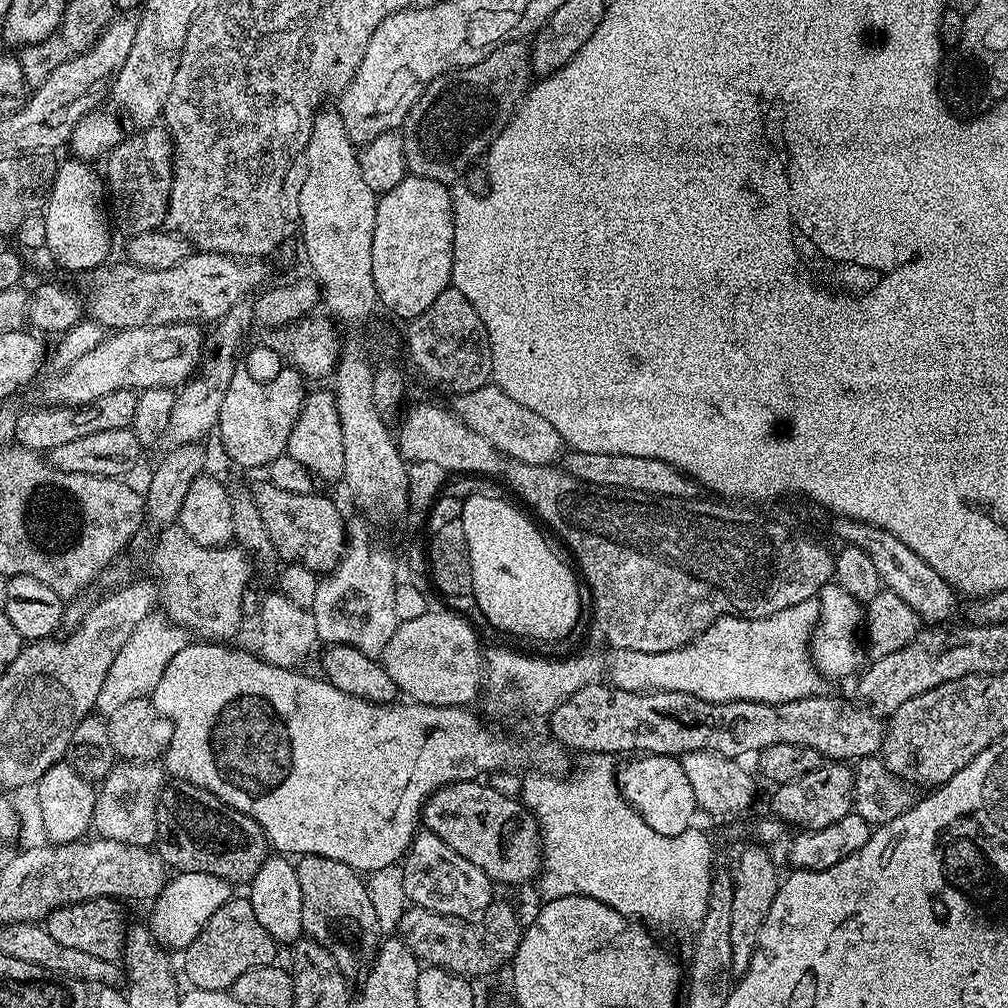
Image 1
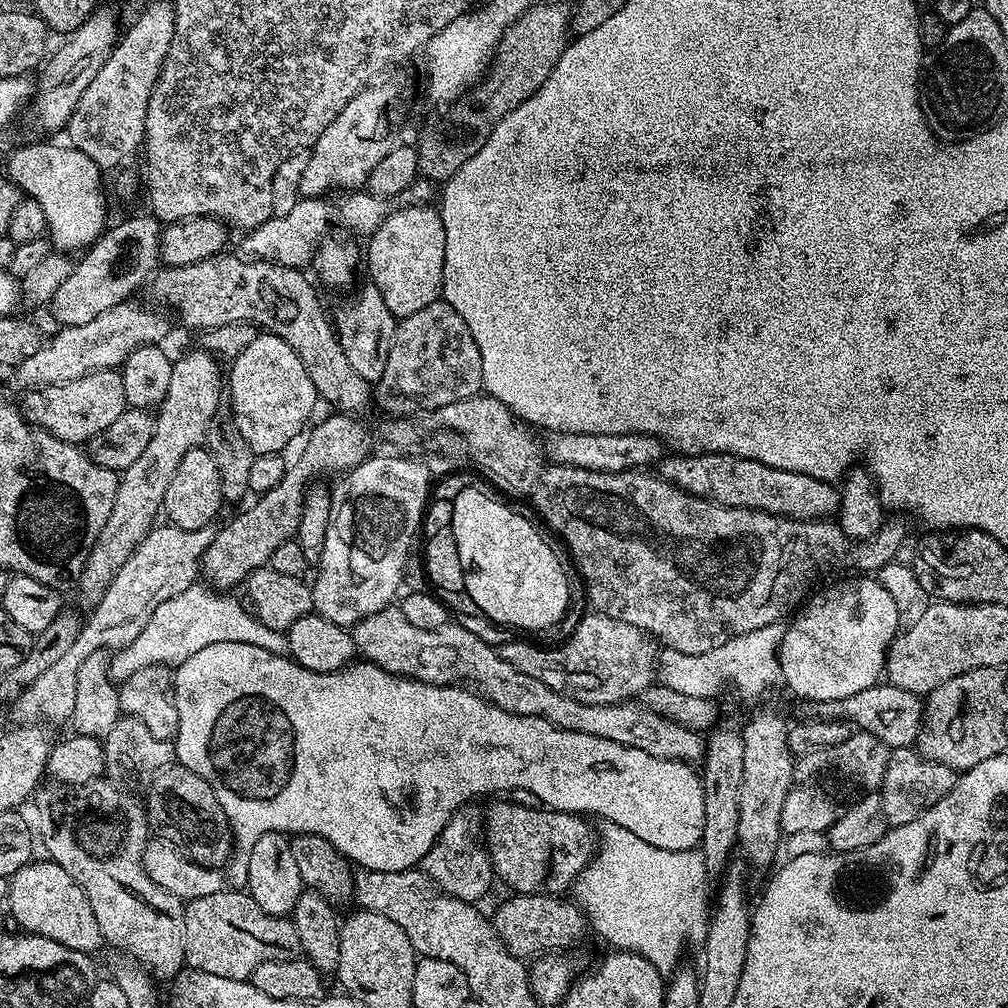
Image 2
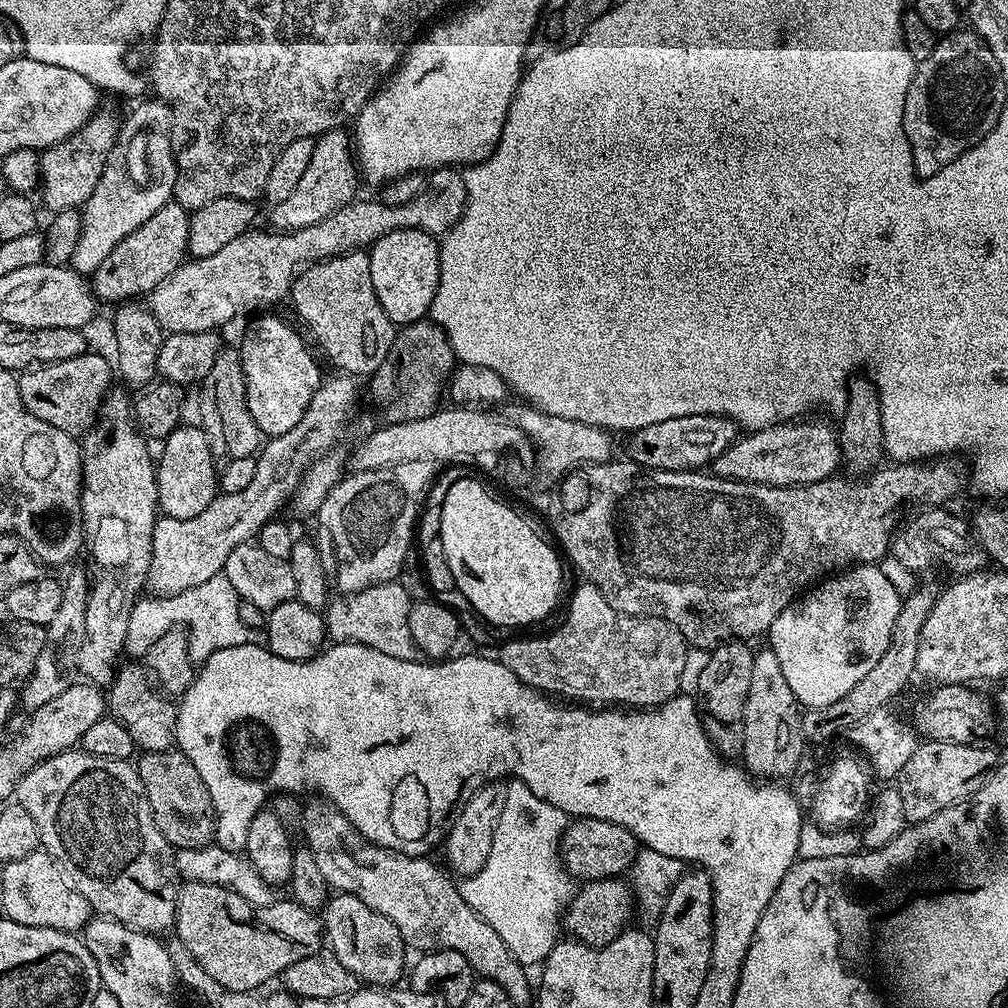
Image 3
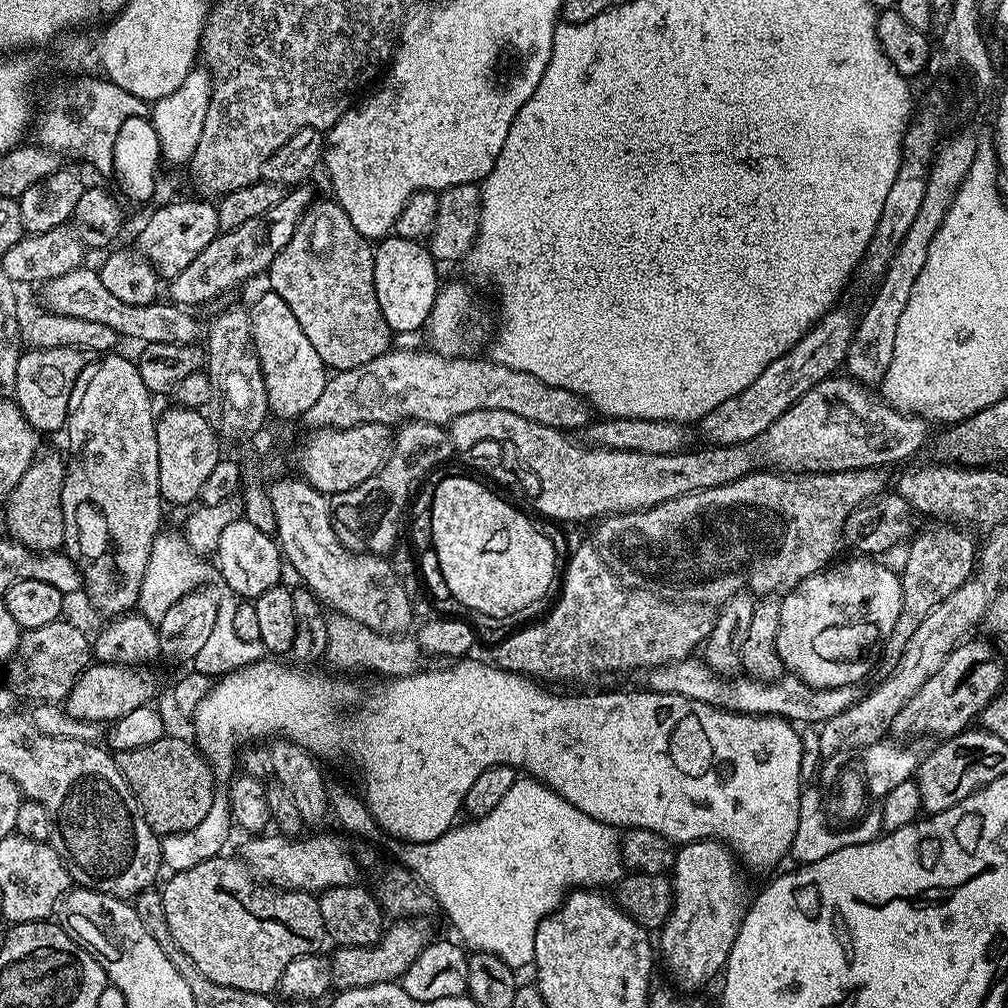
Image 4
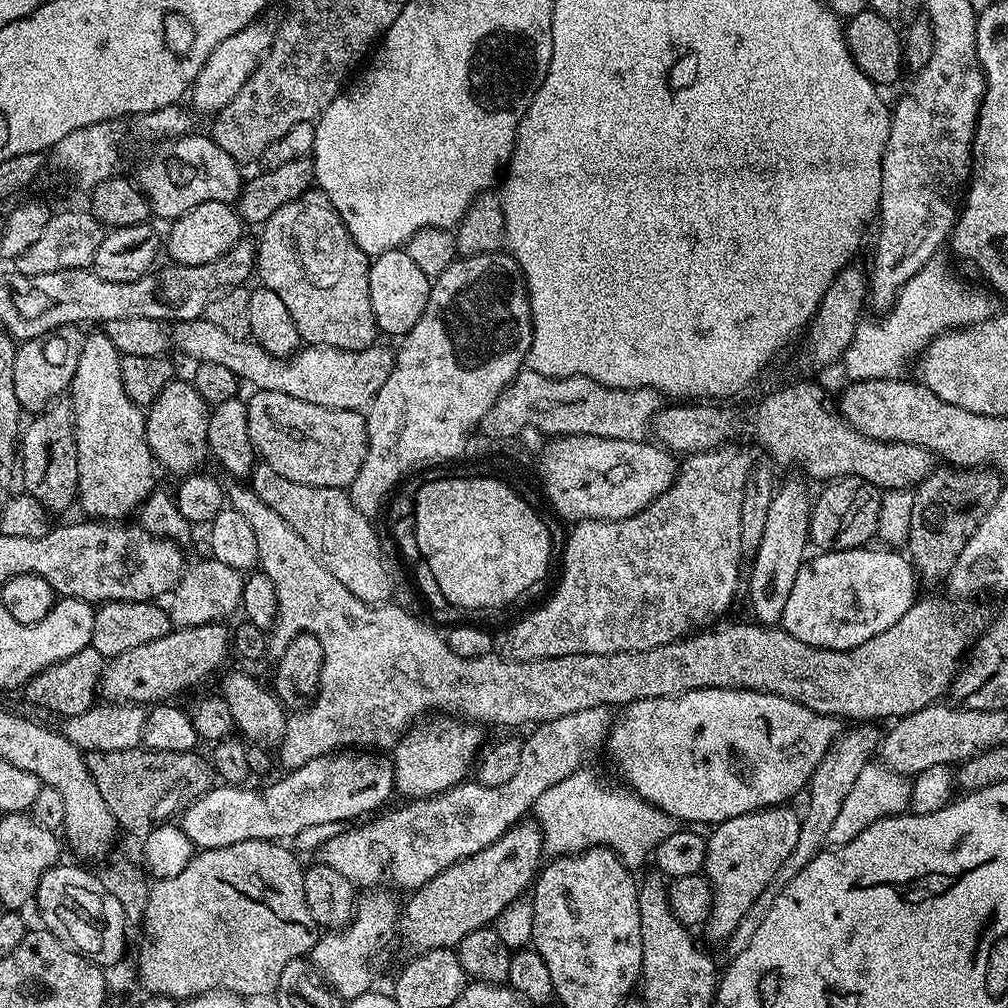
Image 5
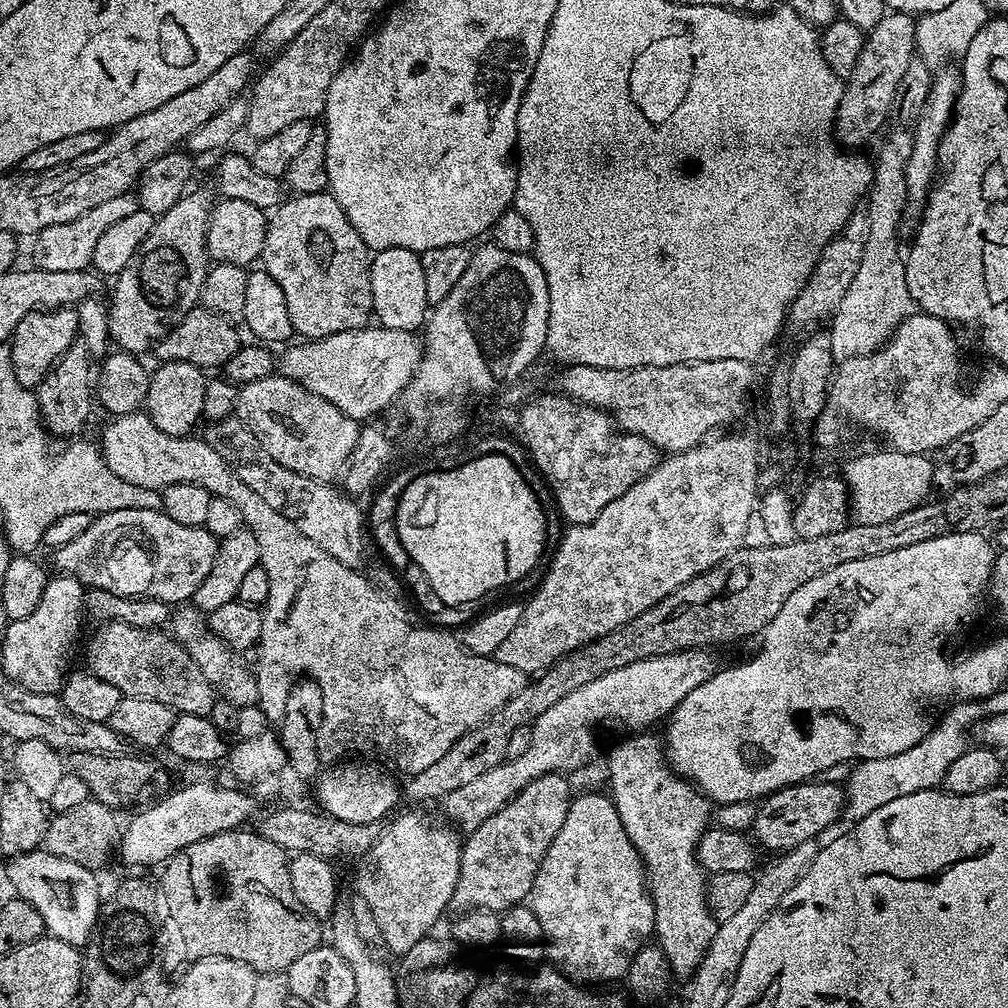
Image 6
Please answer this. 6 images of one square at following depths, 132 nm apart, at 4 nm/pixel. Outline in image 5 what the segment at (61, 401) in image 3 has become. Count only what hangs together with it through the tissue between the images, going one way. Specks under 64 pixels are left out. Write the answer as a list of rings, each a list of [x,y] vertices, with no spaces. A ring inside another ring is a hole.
[[[71,327],[49,332],[36,340],[25,340],[17,347],[14,358],[14,398],[25,413],[43,412],[49,404],[61,399],[71,389],[74,370],[84,345],[84,336]]]

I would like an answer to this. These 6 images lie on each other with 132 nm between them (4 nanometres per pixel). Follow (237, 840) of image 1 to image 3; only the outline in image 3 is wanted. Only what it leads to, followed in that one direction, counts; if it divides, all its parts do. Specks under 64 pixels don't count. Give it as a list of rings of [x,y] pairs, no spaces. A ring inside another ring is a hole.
[[[179,747],[161,752],[145,752],[139,757],[138,771],[144,793],[150,802],[154,826],[167,838],[173,849],[201,848],[213,843],[216,834],[216,811],[206,782],[202,782],[194,762]]]

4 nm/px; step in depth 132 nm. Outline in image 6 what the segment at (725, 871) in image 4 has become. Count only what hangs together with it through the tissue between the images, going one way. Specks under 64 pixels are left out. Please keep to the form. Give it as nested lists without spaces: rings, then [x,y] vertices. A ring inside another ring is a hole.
[[[820,782],[792,784],[789,788],[772,793],[759,805],[750,832],[761,849],[769,848],[772,854],[783,854],[802,842],[816,840],[819,832],[826,831],[836,819],[841,819],[845,789],[841,785],[839,788],[836,784],[816,783]]]

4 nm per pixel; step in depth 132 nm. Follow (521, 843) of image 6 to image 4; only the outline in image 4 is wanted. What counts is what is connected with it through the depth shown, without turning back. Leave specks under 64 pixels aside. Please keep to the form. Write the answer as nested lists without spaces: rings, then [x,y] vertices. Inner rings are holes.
[[[400,918],[385,927],[381,937],[375,944],[366,946],[340,946],[330,956],[332,982],[337,989],[365,988],[375,984],[390,984],[399,981],[404,972],[422,954],[422,950],[430,943],[428,928],[416,918]],[[396,923],[396,924],[392,924]]]

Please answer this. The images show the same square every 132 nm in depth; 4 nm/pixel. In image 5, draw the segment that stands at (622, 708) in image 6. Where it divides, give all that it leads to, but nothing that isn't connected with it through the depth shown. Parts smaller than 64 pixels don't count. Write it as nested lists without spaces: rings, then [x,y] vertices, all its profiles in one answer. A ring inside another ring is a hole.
[[[591,708],[537,724],[524,740],[518,774],[502,782],[502,786],[461,782],[437,796],[412,800],[405,803],[408,804],[405,808],[385,811],[380,814],[385,816],[372,818],[377,820],[369,819],[364,822],[369,824],[361,828],[348,826],[340,830],[345,832],[330,837],[321,846],[319,859],[360,890],[384,890],[389,886],[421,888],[430,878],[442,874],[442,870],[478,854],[525,819],[550,786],[579,771],[588,752],[605,747],[613,719],[608,708]]]

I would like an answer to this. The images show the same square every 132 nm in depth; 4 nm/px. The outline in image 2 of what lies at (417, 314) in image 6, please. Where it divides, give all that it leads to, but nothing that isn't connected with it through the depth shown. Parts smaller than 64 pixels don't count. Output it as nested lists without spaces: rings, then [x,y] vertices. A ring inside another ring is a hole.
[[[415,204],[409,208],[396,208],[382,226],[367,241],[366,268],[371,283],[378,286],[382,302],[392,315],[403,318],[418,314],[418,310],[441,299],[444,287],[444,263],[446,262],[446,230],[435,207]]]

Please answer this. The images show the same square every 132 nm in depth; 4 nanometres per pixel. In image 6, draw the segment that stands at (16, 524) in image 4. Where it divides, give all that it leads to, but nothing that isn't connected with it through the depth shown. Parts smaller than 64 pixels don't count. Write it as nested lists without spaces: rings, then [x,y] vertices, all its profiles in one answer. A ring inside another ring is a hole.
[[[82,342],[71,344],[62,358],[48,371],[39,388],[35,389],[36,401],[45,428],[53,437],[72,438],[84,428],[88,415],[94,408],[94,357]]]

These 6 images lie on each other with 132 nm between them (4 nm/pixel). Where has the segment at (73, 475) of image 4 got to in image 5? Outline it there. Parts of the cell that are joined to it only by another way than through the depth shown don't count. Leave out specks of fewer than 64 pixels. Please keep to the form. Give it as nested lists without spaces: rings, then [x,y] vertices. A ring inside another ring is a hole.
[[[107,331],[89,332],[84,336],[70,389],[78,450],[76,494],[85,517],[120,522],[131,517],[128,515],[133,515],[157,487],[152,473],[154,457],[146,438],[145,409],[135,404],[122,386],[120,351],[110,342]]]

